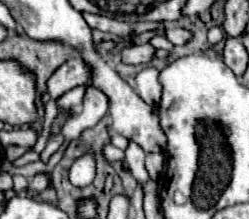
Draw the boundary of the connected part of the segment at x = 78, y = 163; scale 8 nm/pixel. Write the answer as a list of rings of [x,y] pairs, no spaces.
[[[84,152],[84,156],[76,158],[70,166],[70,182],[76,188],[84,188],[88,184],[92,184],[96,176],[96,158],[92,156],[92,152]]]

